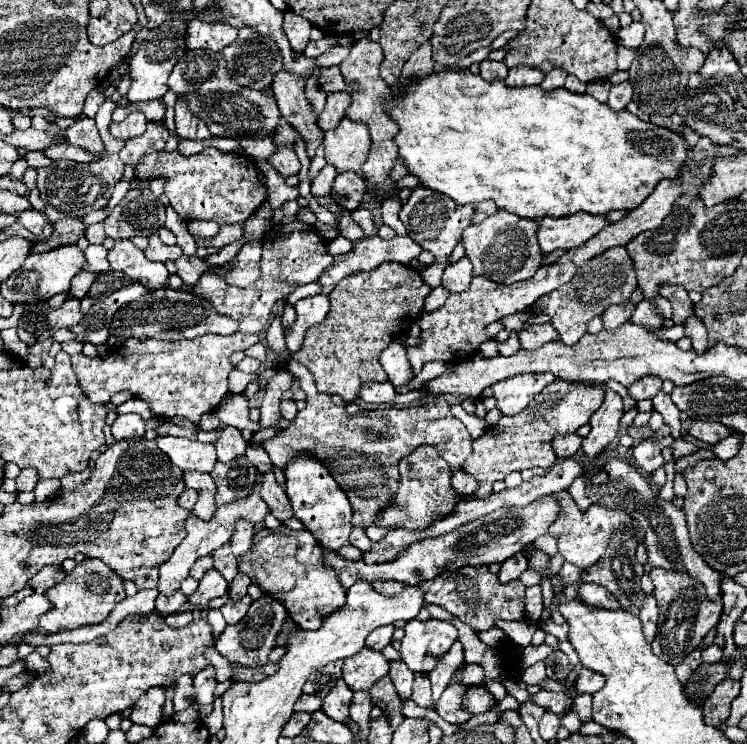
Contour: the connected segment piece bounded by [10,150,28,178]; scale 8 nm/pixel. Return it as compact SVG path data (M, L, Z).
M18 150L20 156L18 156L18 160L16 160L16 164L12 166L12 172L10 172L12 178L22 178L24 176L24 172L26 172L26 158L24 158L26 152L28 150Z

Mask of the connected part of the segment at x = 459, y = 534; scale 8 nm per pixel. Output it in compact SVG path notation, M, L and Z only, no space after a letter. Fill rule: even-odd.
M546 496L544 500L542 498L534 500L528 506L496 510L496 512L486 514L478 520L472 520L472 522L464 524L462 528L448 532L444 536L416 542L402 556L398 556L394 562L368 566L362 560L350 562L350 560L342 558L338 552L326 552L324 566L334 568L334 572L338 572L338 580L340 580L340 584L344 584L344 588L350 588L358 580L364 580L370 584L376 580L398 580L398 582L406 582L408 586L414 586L420 580L436 578L444 570L456 570L456 568L466 566L466 564L480 566L480 564L504 562L512 554L522 552L532 540L546 534L548 526L556 520L556 516L558 516L558 504L552 496Z

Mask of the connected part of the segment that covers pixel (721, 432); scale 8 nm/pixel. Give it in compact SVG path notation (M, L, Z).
M696 420L690 426L690 434L706 444L716 444L718 440L726 438L730 434L730 428L726 428L720 422L704 422L704 420Z

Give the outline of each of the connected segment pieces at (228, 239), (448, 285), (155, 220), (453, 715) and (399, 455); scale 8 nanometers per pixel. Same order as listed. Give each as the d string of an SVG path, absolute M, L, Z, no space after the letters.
M238 222L232 225L221 226L220 232L211 239L195 238L199 247L215 247L221 249L241 238L245 222Z
M462 258L454 264L448 264L442 274L442 286L448 292L464 292L472 280L472 264L468 258Z
M150 188L130 190L104 220L108 238L150 236L164 226L164 204Z
M460 670L456 672L456 676L450 680L448 688L442 692L440 700L438 700L438 706L436 706L436 712L446 720L446 722L452 722L452 724L462 724L470 718L470 714L466 714L462 708L460 708L460 700L464 696L468 686L460 684Z
M276 314L274 322L270 324L266 332L266 344L284 358L290 372L298 378L300 388L306 392L306 408L296 414L296 418L290 422L286 430L276 434L274 438L266 440L262 448L268 452L270 460L278 468L286 468L286 464L300 456L308 454L320 460L332 474L332 478L338 482L338 486L346 492L354 516L352 524L356 528L368 528L376 522L376 516L384 508L388 508L398 490L398 462L414 452L420 444L430 444L438 450L438 454L450 464L452 468L452 488L458 494L472 496L478 488L474 476L468 476L468 472L462 470L464 460L472 452L472 438L466 430L466 426L452 416L450 404L436 396L428 404L412 406L412 408L386 408L388 412L378 410L360 410L358 414L348 416L344 410L344 400L340 396L322 394L316 390L316 384L312 380L312 374L304 370L300 362L290 358L286 344L284 344L284 332L282 332L281 317Z

